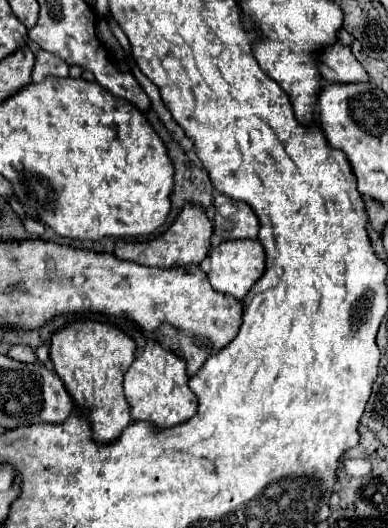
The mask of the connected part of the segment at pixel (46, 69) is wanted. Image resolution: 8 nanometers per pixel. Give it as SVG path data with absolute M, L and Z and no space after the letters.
M38 51L36 53L36 65L34 65L34 71L32 71L32 81L38 83L42 81L44 77L48 75L56 75L56 77L68 77L68 63L64 63L62 59L58 59L56 55L52 53L46 53L46 51Z

